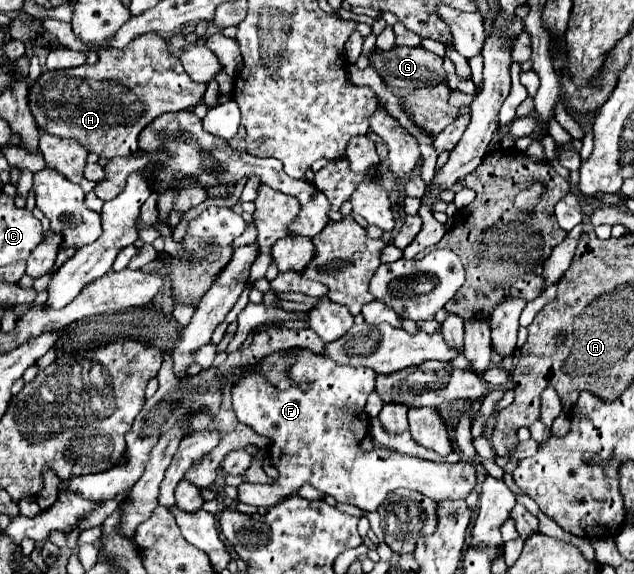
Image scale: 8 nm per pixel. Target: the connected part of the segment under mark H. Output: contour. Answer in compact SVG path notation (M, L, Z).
M39 19L42 27L54 35L58 42L74 51L94 51L98 53L96 65L82 65L74 69L64 71L46 71L40 75L40 79L30 87L30 109L40 129L48 131L56 137L68 137L78 139L90 153L96 153L104 159L124 157L138 151L138 135L140 131L154 121L158 115L168 111L182 111L192 105L196 105L206 91L206 85L194 83L178 57L174 57L168 49L168 41L164 41L158 33L146 33L136 37L128 47L124 49L103 49L96 44L82 42L75 36L71 24L56 19Z

